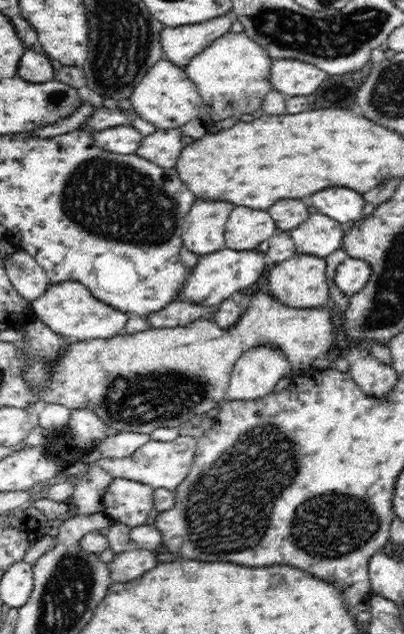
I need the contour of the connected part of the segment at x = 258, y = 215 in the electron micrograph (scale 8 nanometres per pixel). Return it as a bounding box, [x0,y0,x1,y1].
[225,205,279,250]

